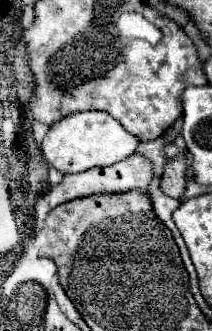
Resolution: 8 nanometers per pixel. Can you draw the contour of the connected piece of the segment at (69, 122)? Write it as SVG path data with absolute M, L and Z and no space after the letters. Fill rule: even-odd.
M78 111L62 117L62 121L52 123L40 149L50 167L62 173L80 173L92 167L112 165L128 155L140 145L140 139L134 139L114 117L104 111Z

